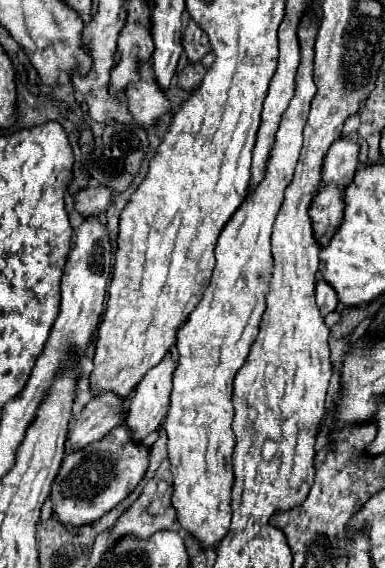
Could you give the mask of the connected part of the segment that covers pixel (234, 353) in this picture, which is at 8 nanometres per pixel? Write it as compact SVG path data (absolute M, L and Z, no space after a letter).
M305 16L299 26L299 42L301 42L301 64L297 70L297 88L295 96L285 110L281 118L281 126L277 130L277 140L271 150L271 158L267 162L265 180L261 180L259 188L247 194L245 204L239 206L239 210L231 216L227 226L223 228L217 246L215 246L215 272L201 296L201 302L195 306L191 316L187 318L185 326L179 330L177 336L177 350L179 350L179 364L173 372L173 390L171 390L171 404L167 412L165 432L167 432L167 452L169 452L169 470L173 476L173 496L171 504L177 512L177 522L181 528L185 528L193 538L199 540L201 548L217 548L217 544L223 540L223 536L229 530L231 524L231 484L233 484L233 408L231 408L231 392L233 392L233 378L239 366L243 366L243 360L247 358L251 340L255 340L255 332L259 332L259 320L265 308L265 290L267 280L271 276L271 228L275 222L275 216L283 202L283 192L289 186L297 158L301 152L303 142L303 128L307 122L309 102L315 96L315 84L313 84L313 42L317 32L317 18Z

